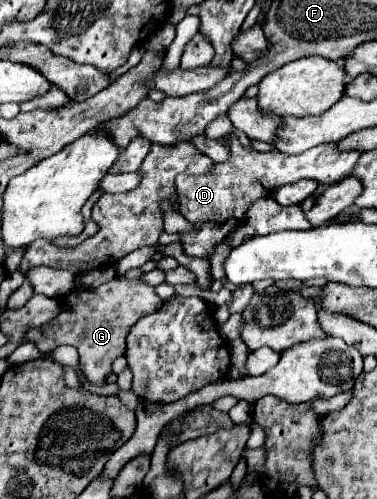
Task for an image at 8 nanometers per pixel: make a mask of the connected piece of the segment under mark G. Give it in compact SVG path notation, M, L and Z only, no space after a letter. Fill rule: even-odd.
M115 279L91 291L73 291L71 295L61 299L61 315L51 319L49 323L29 329L25 341L33 341L41 353L51 353L59 345L73 345L79 349L81 369L93 385L103 385L105 377L111 373L111 363L115 357L123 355L125 351L125 337L133 323L157 311L161 307L161 299L157 297L155 289L145 285L143 281L127 281Z

